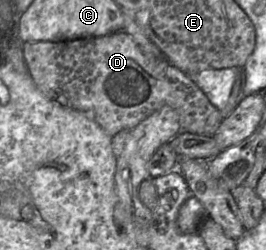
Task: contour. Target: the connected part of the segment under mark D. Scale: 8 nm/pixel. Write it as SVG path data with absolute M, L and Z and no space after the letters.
M125 31L61 42L24 42L23 55L32 78L47 98L88 113L112 138L122 130L135 127L165 106L178 113L182 132L213 136L224 120L220 111L189 75L174 67L167 59L147 57Z

